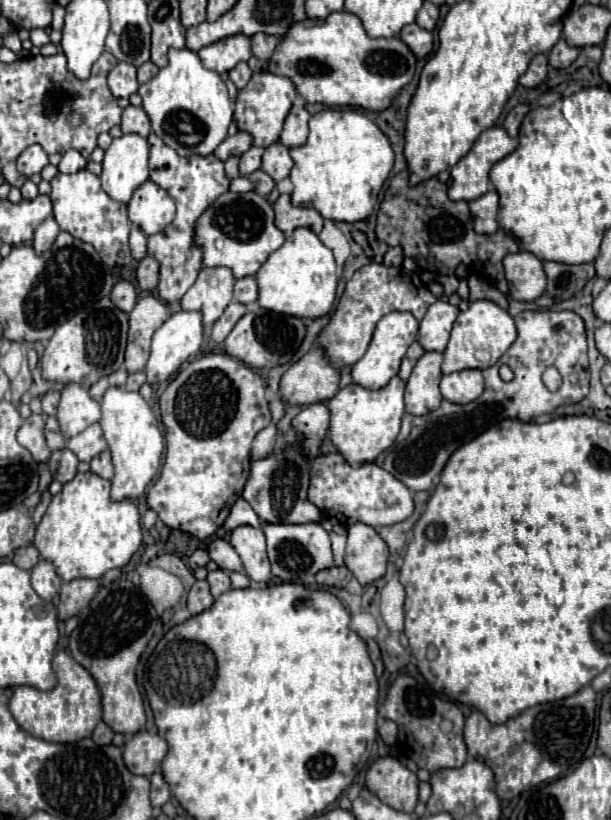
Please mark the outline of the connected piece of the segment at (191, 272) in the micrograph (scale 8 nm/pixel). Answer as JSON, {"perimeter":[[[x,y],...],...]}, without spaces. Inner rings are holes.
{"perimeter":[[[156,134],[148,136],[150,142],[150,180],[164,188],[176,202],[174,220],[158,234],[148,236],[148,254],[160,262],[158,294],[168,304],[182,300],[186,290],[194,284],[202,270],[202,248],[196,248],[194,232],[196,220],[208,210],[208,204],[230,190],[230,178],[224,172],[224,162],[210,156],[176,156]]]}

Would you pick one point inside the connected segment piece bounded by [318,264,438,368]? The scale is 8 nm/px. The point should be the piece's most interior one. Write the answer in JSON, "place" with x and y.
{"place":[375,290]}

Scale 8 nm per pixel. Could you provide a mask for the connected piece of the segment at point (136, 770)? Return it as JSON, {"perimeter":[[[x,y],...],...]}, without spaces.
{"perimeter":[[[140,730],[126,740],[124,762],[132,774],[152,776],[152,772],[162,762],[166,752],[168,752],[168,746],[164,738],[160,738],[158,734]]]}

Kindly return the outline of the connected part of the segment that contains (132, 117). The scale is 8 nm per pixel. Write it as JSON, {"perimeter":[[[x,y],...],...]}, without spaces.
{"perimeter":[[[128,106],[122,112],[122,124],[120,126],[122,126],[124,134],[136,132],[144,138],[150,134],[150,118],[148,118],[148,114],[144,112],[142,106]]]}

